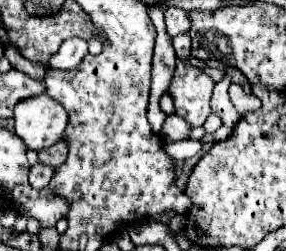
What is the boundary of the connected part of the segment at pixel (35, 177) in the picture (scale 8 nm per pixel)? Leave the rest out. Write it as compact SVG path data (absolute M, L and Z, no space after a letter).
M36 164L36 166L32 166L32 170L30 170L30 184L32 184L34 188L46 188L48 182L52 180L52 174L54 174L54 168L52 168L52 166Z

